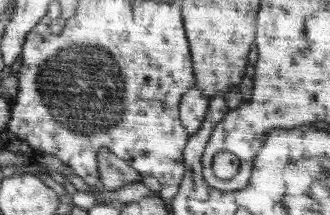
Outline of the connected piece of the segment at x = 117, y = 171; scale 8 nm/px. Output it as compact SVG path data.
M103 148L98 154L98 170L101 172L101 183L105 189L118 190L119 187L141 182L142 174L135 171L126 160L116 156L109 148Z

